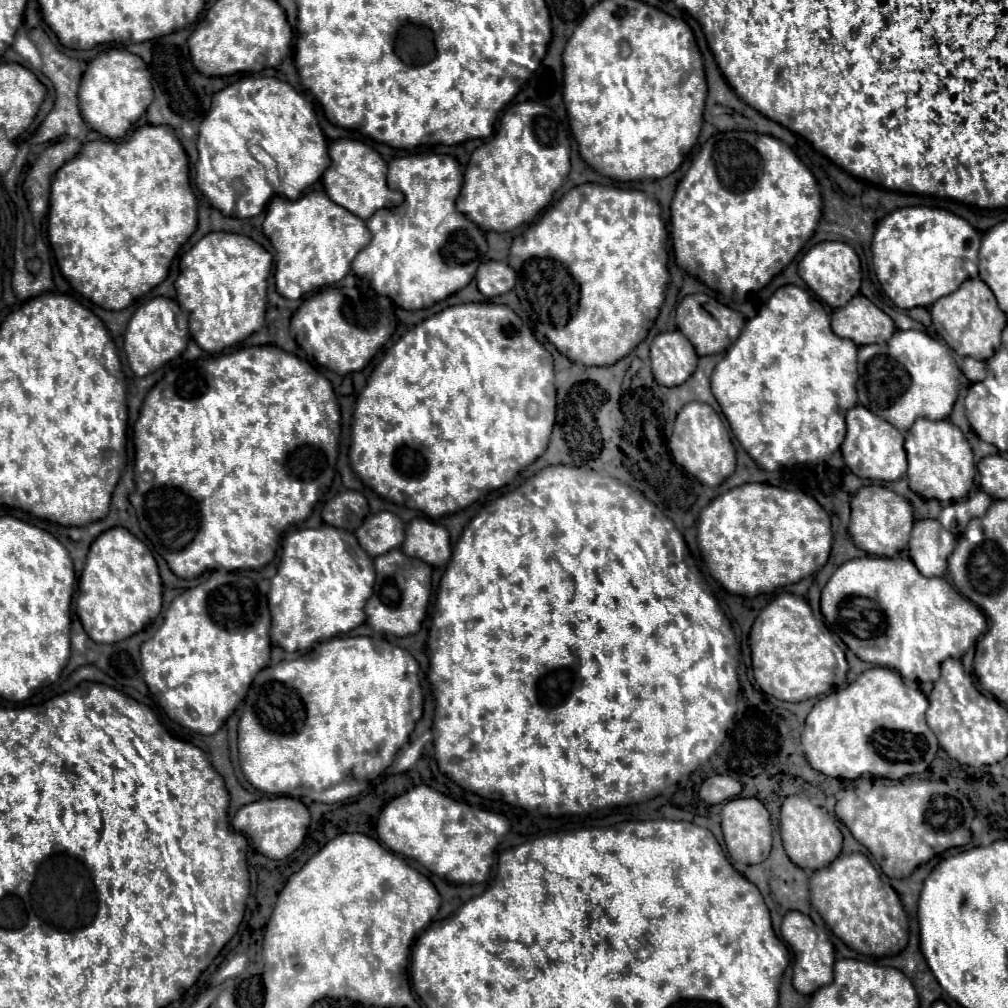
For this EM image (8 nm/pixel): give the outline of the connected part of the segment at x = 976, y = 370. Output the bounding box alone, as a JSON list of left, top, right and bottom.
[962,357,986,383]

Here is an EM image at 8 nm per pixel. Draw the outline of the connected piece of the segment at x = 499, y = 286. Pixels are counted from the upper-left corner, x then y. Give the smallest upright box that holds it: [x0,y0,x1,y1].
[476,261,516,297]

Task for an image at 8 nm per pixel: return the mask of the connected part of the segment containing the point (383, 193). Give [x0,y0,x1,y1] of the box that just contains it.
[322,139,402,219]

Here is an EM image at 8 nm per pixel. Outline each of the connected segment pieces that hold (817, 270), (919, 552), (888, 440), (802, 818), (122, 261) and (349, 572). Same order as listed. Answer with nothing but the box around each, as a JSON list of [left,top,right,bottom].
[[798,241,860,307],[910,519,956,577],[842,405,908,481],[780,797,842,869],[48,125,196,309],[268,525,374,651]]

